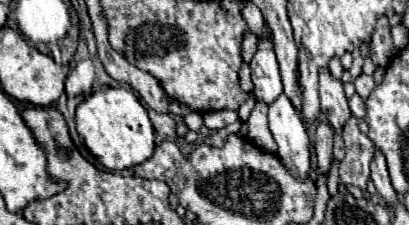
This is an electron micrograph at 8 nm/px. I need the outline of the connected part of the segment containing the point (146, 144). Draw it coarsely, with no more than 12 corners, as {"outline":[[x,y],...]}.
{"outline":[[131,89],[77,107],[77,133],[107,169],[147,161],[155,131]]}

